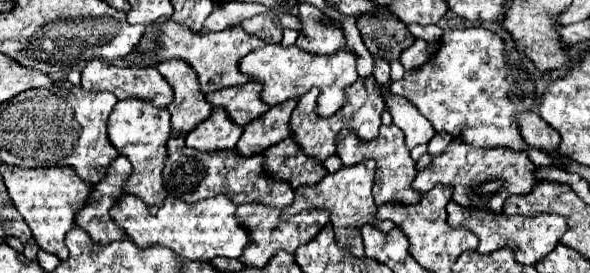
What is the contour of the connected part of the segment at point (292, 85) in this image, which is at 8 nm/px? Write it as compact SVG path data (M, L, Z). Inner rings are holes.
M267 44L263 48L257 48L249 52L241 64L239 64L243 74L253 76L257 82L263 84L263 94L261 98L269 104L281 104L289 98L303 96L311 88L319 88L321 94L317 98L317 114L319 116L331 116L335 114L341 104L345 104L345 88L353 84L357 76L357 54L349 50L347 46L341 46L335 56L309 56L309 52L301 52L301 48L293 46L283 46L283 44Z

